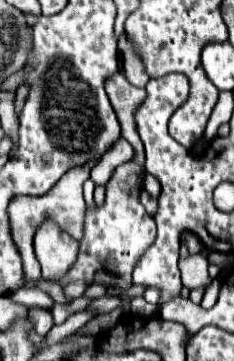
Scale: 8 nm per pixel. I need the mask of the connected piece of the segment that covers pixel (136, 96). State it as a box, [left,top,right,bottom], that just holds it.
[106,71,146,167]

